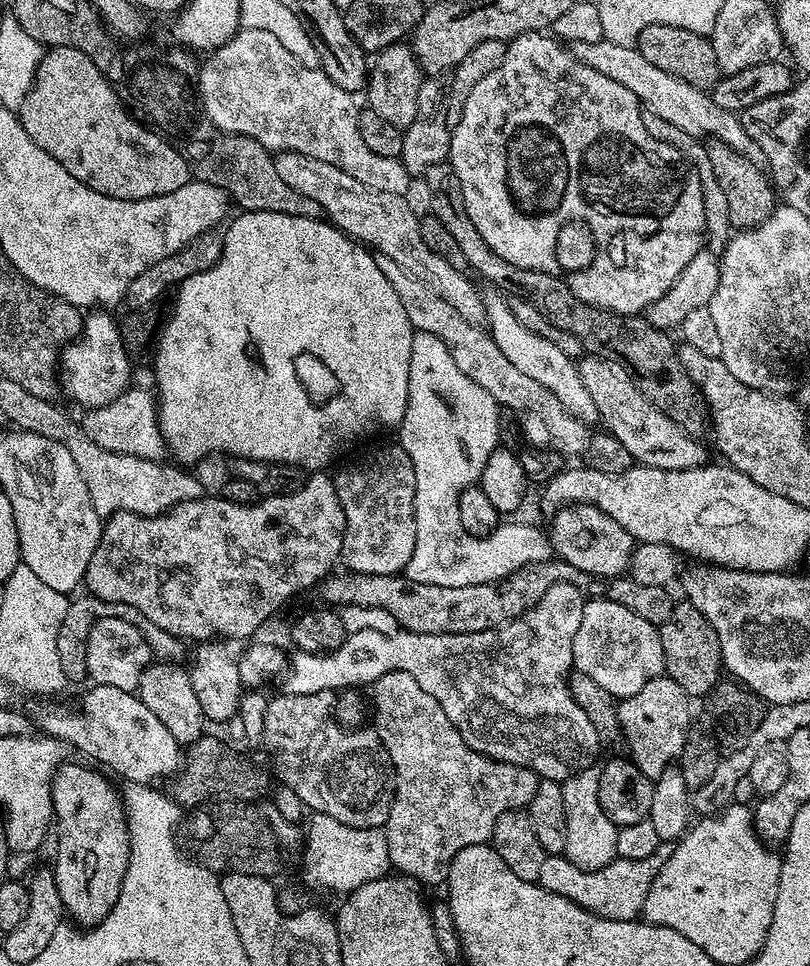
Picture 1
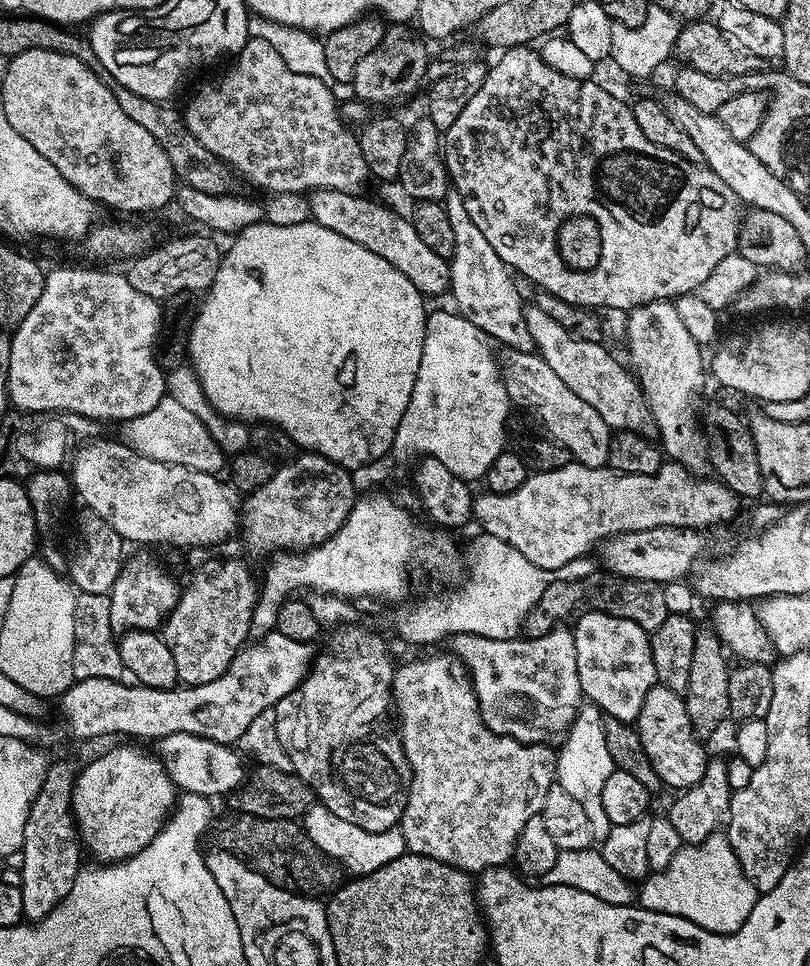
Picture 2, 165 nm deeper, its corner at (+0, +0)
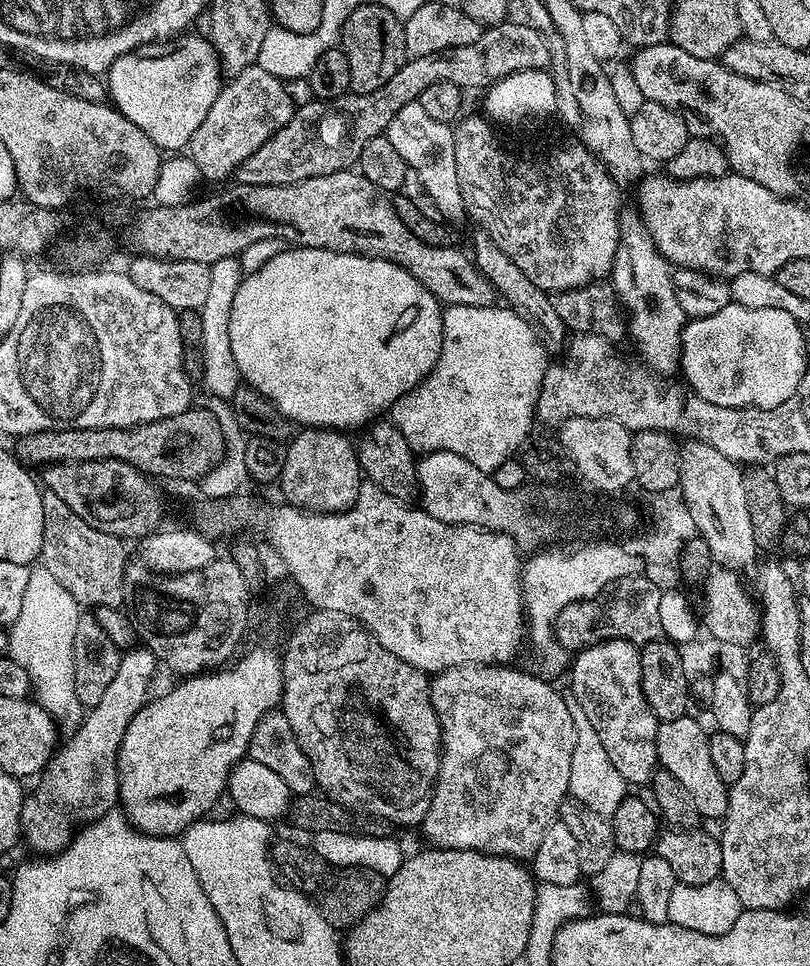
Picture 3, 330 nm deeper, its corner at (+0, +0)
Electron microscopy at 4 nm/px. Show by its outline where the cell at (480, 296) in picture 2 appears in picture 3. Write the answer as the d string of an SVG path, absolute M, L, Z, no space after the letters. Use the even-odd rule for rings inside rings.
M419 102L410 106L402 106L398 114L390 122L387 130L388 141L398 149L398 154L407 162L409 169L418 174L426 194L434 198L434 206L438 206L441 217L453 222L465 215L464 199L458 182L458 165L454 163L455 131L449 125L429 118L426 110L422 110Z

